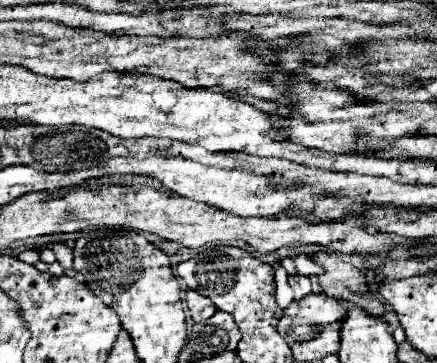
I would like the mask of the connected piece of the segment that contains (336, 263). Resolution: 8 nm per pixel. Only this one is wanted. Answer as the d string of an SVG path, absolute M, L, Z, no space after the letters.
M316 252L310 258L324 268L324 272L318 274L318 284L322 286L324 294L338 300L354 302L354 296L366 290L364 272L342 262L336 254Z

